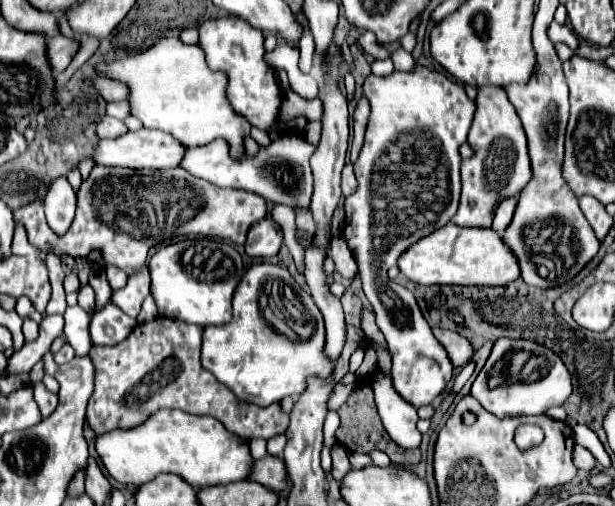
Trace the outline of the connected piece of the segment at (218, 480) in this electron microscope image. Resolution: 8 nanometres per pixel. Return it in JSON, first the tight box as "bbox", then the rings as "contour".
{"bbox":[97,410,253,488],"contour":[[[159,410],[147,424],[131,432],[109,432],[97,438],[97,452],[109,474],[125,484],[145,484],[157,474],[171,472],[183,476],[195,488],[247,480],[253,466],[249,442],[227,432],[213,416],[195,416],[181,410]]]}

